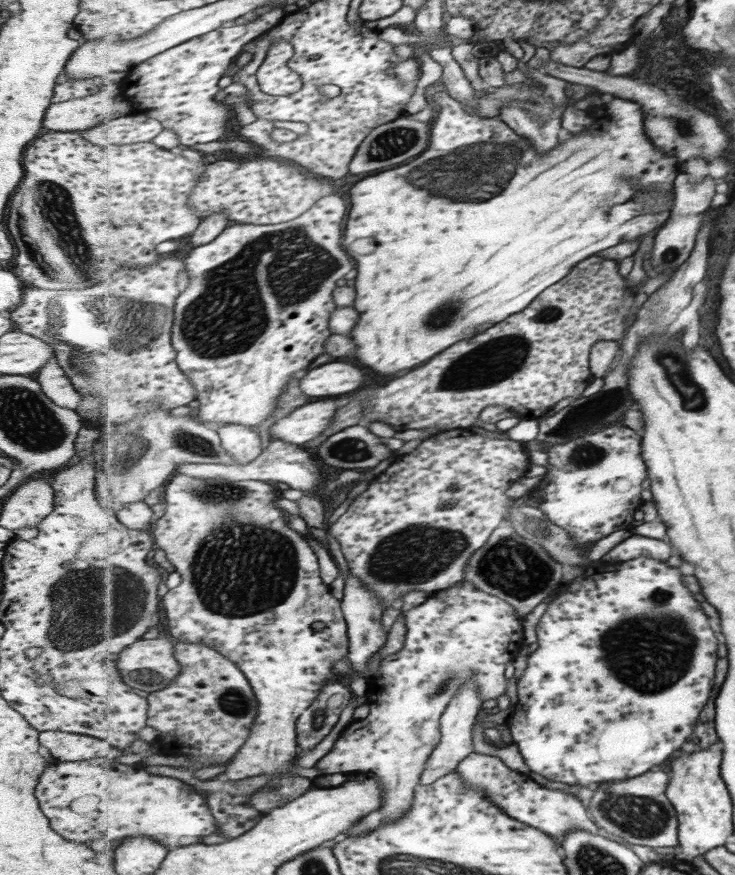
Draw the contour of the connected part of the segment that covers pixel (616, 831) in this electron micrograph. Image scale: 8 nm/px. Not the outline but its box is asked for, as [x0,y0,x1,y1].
[586,772,680,848]

